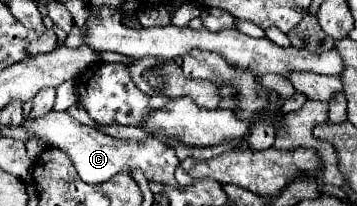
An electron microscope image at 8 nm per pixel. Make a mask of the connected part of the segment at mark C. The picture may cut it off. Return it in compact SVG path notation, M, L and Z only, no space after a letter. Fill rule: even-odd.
M49 111L45 117L41 117L41 121L25 119L23 127L27 127L31 133L45 139L49 145L65 151L69 155L69 159L73 161L79 177L85 183L93 183L93 185L105 183L111 177L115 177L117 173L131 173L135 169L141 169L149 181L155 181L155 183L167 185L167 187L175 187L175 189L181 187L175 179L175 169L179 165L175 151L167 143L163 143L155 137L147 137L143 141L113 139L113 137L107 137L105 133L101 133L99 129L79 123L67 111Z

